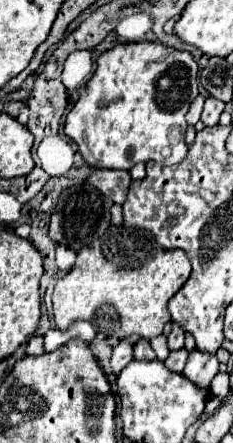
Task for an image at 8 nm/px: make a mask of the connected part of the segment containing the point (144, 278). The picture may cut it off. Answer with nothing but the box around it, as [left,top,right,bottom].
[53,227,191,339]

